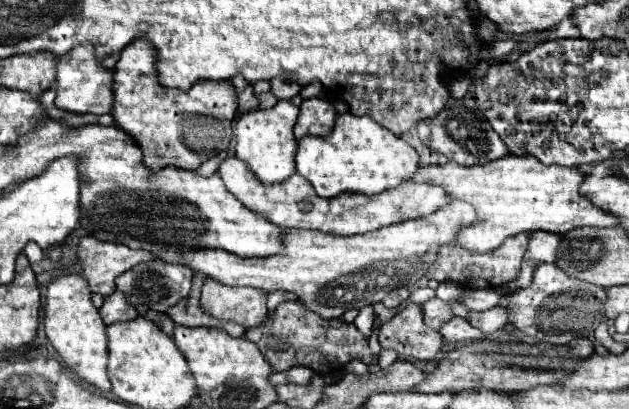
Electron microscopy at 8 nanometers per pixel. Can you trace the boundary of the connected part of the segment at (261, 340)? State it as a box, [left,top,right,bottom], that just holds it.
[245,301,379,373]

